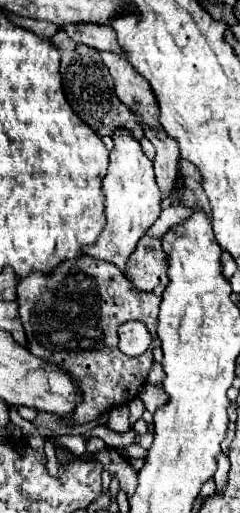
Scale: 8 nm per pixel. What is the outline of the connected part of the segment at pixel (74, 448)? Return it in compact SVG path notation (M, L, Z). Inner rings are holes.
M89 433L85 435L58 435L54 438L52 438L52 443L54 443L55 446L59 445L59 442L62 446L67 447L69 450L71 450L75 455L81 456L85 454L86 451L86 444L85 440L89 437Z

